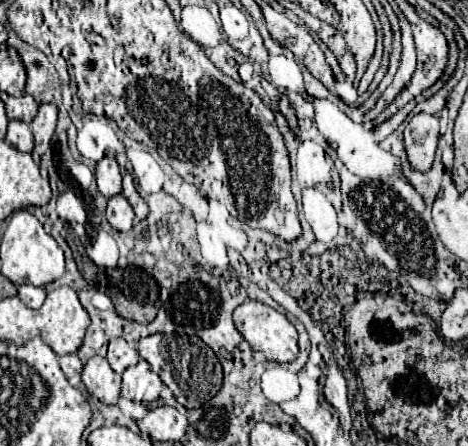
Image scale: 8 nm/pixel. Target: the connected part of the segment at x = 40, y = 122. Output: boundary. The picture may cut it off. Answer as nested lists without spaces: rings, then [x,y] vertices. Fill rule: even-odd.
[[[51,103],[39,105],[39,113],[37,117],[31,121],[31,131],[35,135],[35,149],[33,149],[33,157],[39,161],[45,151],[49,149],[49,141],[55,133],[55,123],[57,123],[57,107]]]

